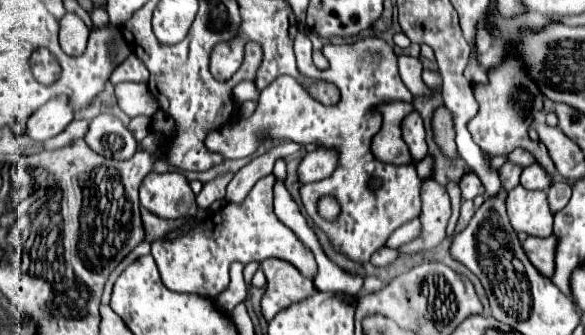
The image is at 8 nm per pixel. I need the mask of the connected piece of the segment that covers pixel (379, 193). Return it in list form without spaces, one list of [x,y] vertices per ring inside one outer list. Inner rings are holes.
[[[298,33],[294,41],[294,53],[298,61],[300,75],[308,79],[320,79],[334,83],[340,91],[338,105],[322,105],[312,99],[308,91],[290,75],[276,77],[258,99],[258,109],[250,119],[234,119],[220,129],[214,129],[206,135],[206,147],[214,153],[222,153],[224,159],[240,159],[248,157],[262,143],[256,135],[266,131],[266,139],[290,139],[296,143],[320,143],[320,147],[334,147],[340,153],[338,169],[332,177],[322,179],[318,183],[306,183],[300,189],[302,203],[314,223],[324,229],[336,247],[336,251],[344,253],[352,261],[366,263],[374,251],[384,247],[384,241],[396,231],[400,225],[412,221],[420,213],[420,185],[422,181],[416,175],[414,165],[390,165],[378,161],[370,153],[370,141],[378,133],[382,125],[380,113],[372,107],[382,101],[412,101],[412,93],[406,89],[402,79],[398,77],[396,55],[392,47],[376,37],[362,39],[354,45],[342,45],[336,49],[326,49],[326,57],[330,59],[330,67],[326,71],[316,69],[312,63],[312,45],[306,33]],[[372,177],[380,177],[384,183],[380,189],[370,191],[368,181]],[[322,197],[334,197],[340,205],[340,213],[334,221],[322,221],[318,215],[318,201]]]

